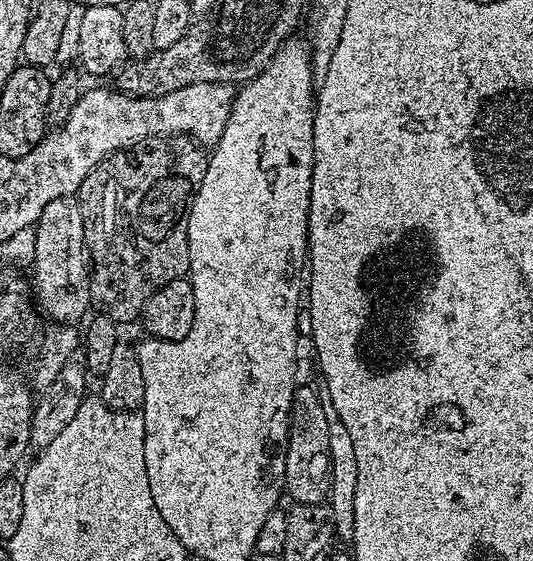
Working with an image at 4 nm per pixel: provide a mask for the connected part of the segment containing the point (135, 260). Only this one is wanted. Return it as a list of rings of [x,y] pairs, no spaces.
[[[151,136],[131,148],[112,152],[95,166],[92,176],[83,178],[76,190],[83,214],[87,256],[91,261],[89,289],[92,307],[118,326],[140,317],[147,298],[167,282],[182,279],[189,270],[189,205],[203,182],[207,152],[190,136]]]

